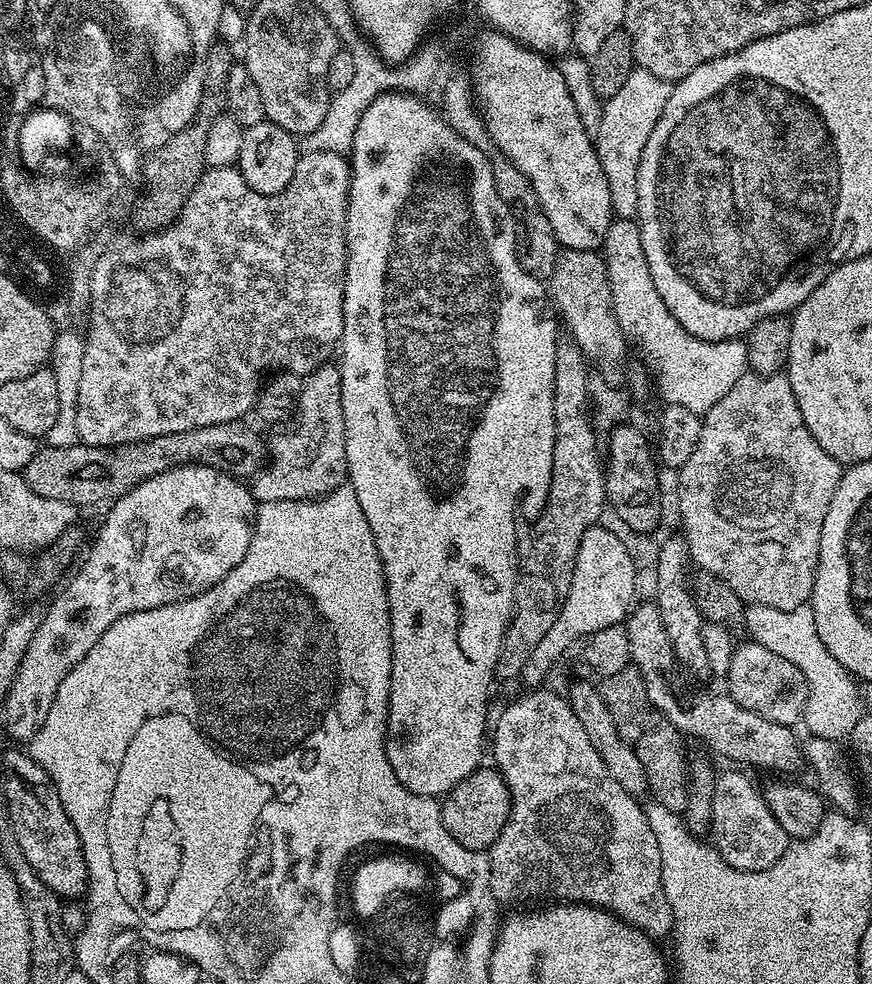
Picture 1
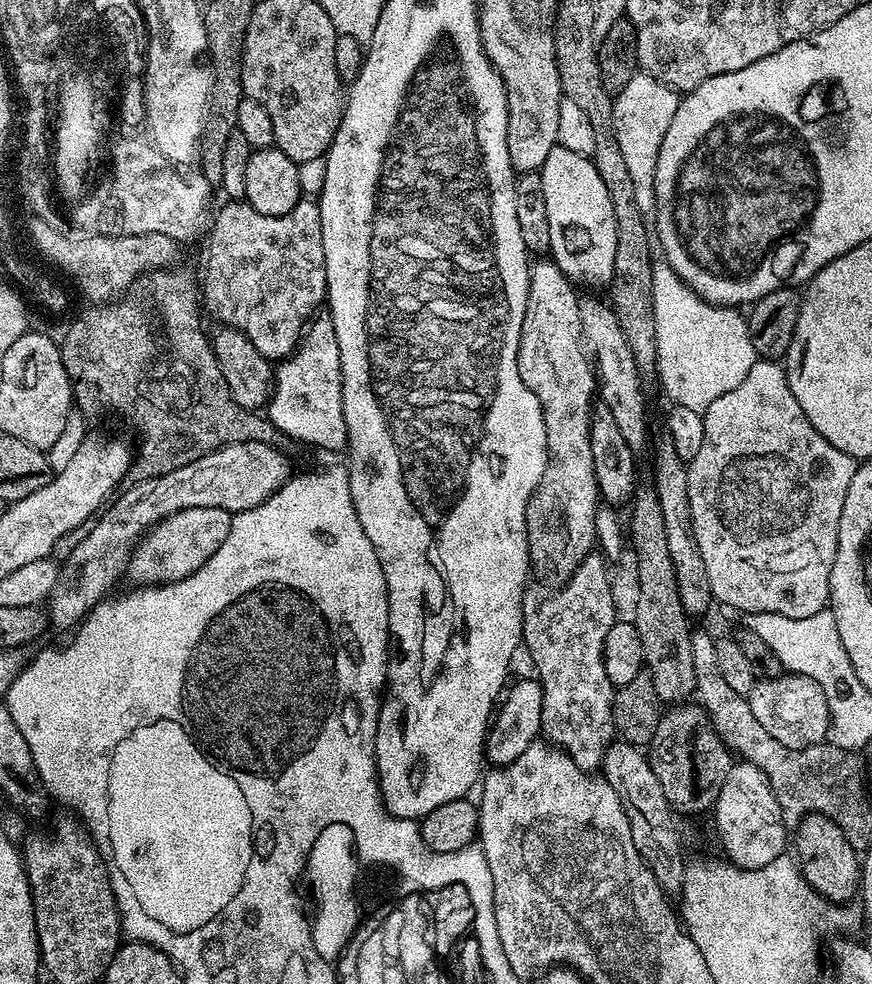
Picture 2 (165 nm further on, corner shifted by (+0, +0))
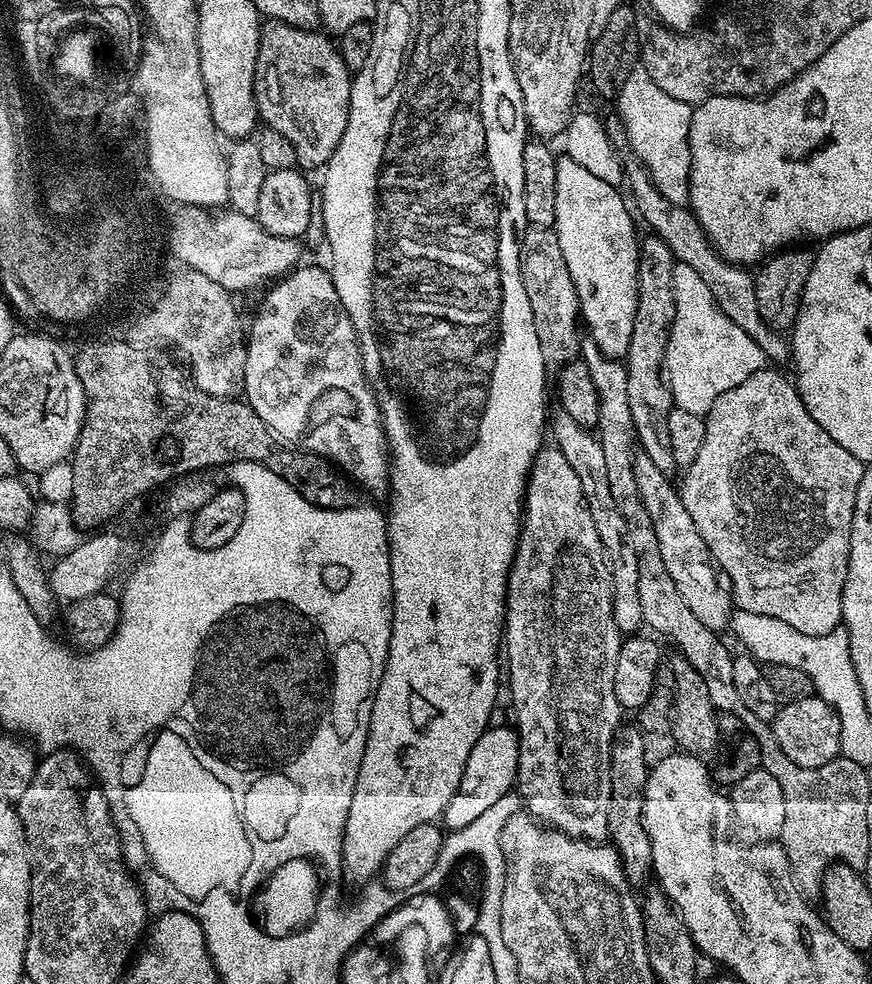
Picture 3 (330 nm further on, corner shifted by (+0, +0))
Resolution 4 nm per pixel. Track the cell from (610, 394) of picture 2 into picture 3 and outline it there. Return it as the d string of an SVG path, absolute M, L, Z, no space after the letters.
M636 452L634 482L638 485L642 506L646 506L646 514L650 514L650 522L654 524L654 535L658 538L662 562L670 578L674 578L674 586L678 586L678 594L682 594L682 602L690 606L694 618L698 618L698 622L702 622L702 626L712 632L723 633L723 628L729 627L734 615L732 587L727 578L722 578L706 542L702 542L702 534L698 534L694 518L690 518L686 506L682 506L677 485L668 480L671 480L669 473L658 470L658 466L654 466L653 460L646 458L644 452Z

